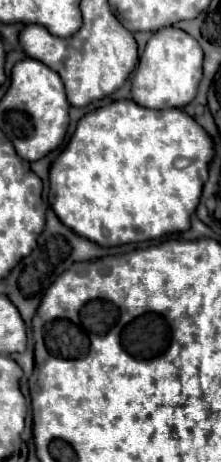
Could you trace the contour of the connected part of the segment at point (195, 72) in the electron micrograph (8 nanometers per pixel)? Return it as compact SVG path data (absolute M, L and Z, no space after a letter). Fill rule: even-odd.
M163 27L153 33L147 41L143 55L139 57L137 71L131 79L133 101L147 109L169 109L185 107L193 101L197 85L203 77L203 51L199 43L181 29Z

